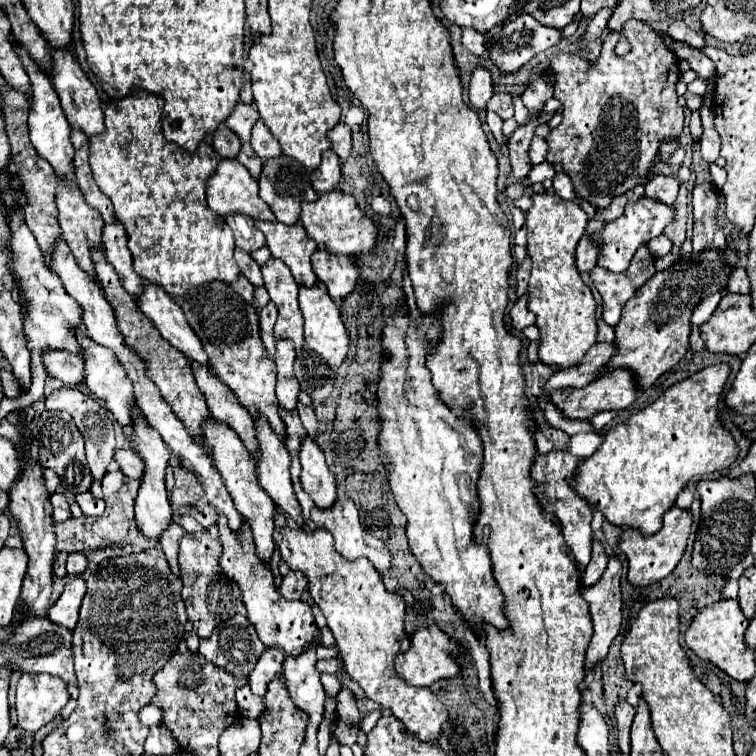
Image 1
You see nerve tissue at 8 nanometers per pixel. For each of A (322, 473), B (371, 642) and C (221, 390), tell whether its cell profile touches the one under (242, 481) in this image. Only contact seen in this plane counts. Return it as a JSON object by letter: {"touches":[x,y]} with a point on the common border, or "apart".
{"A":"apart","B":{"touches":[273,530]},"C":{"touches":[236,435]}}

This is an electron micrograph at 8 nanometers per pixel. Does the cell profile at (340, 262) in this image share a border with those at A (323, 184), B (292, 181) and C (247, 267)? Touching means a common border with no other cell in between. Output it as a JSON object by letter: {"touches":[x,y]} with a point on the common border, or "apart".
{"A":"apart","B":"apart","C":"apart"}

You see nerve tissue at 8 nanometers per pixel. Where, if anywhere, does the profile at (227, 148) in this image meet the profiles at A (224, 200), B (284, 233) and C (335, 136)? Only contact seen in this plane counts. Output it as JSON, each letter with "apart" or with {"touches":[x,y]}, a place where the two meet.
{"A":{"touches":[228,159]},"B":"apart","C":"apart"}

